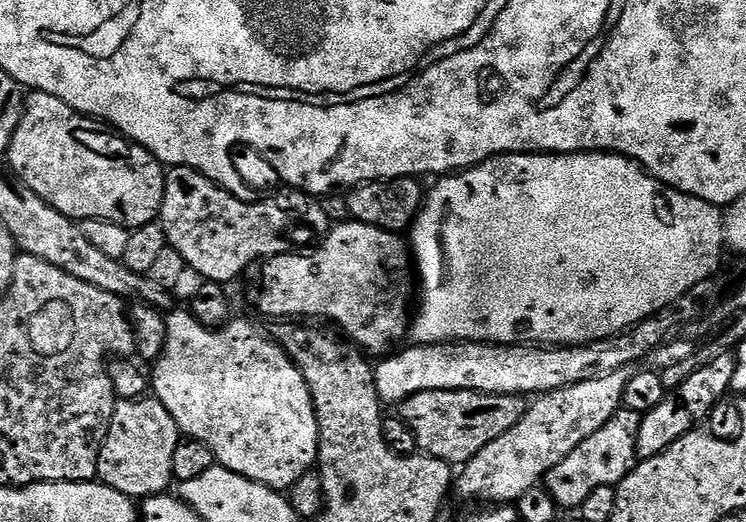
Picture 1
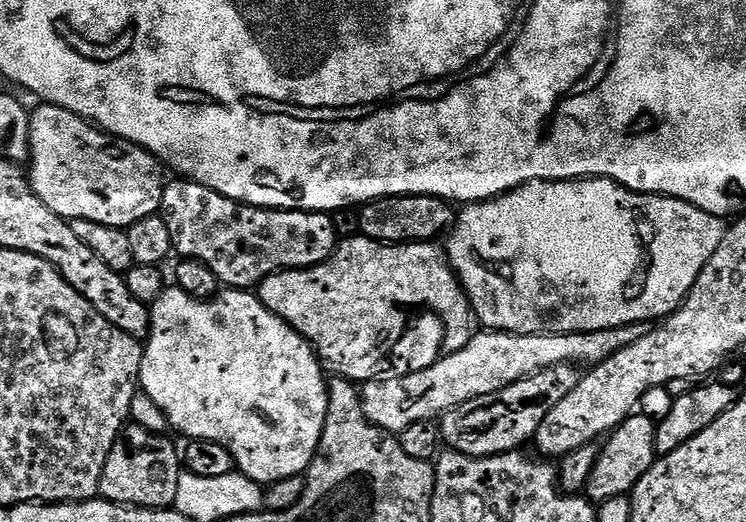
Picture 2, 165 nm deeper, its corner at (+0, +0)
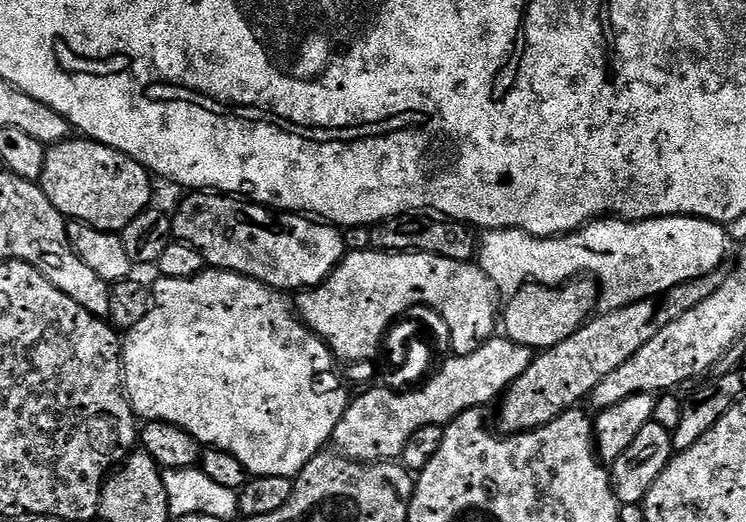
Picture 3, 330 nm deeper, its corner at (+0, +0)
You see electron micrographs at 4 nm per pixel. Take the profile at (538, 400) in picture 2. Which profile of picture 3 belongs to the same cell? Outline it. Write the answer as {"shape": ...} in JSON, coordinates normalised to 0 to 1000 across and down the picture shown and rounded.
{"shape":[[[961,517],[945,529],[914,540],[882,567],[867,567],[865,575],[840,582],[822,598],[804,598],[795,603],[788,619],[782,621],[769,640],[764,640],[764,648],[748,655],[748,663],[731,667],[723,678],[714,680],[710,701],[705,701],[702,715],[681,741],[681,749],[669,768],[669,774],[672,772],[672,822],[669,820],[669,826],[676,831],[710,828],[716,820],[732,816],[761,784],[773,780],[782,759],[783,764],[792,761],[796,739],[802,739],[802,732],[807,732],[807,724],[814,724],[820,711],[828,709],[828,701],[834,701],[834,693],[839,693],[839,686],[850,686],[850,678],[855,678],[855,670],[861,670],[861,663],[866,663],[866,655],[871,655],[871,648],[877,648],[877,640],[882,640],[882,632],[887,632],[887,625],[898,625],[898,617],[903,617],[903,609],[914,609],[914,602],[920,602],[920,594],[930,594],[930,586],[946,579],[946,571],[952,571],[952,563],[957,563],[962,556],[962,548],[968,548],[971,531],[972,523]]]}

